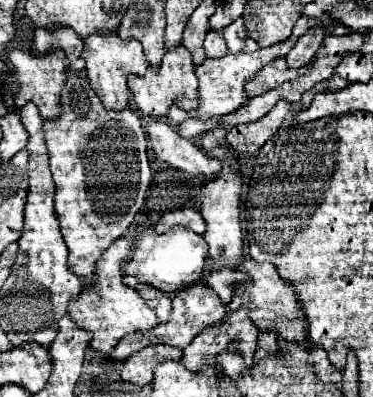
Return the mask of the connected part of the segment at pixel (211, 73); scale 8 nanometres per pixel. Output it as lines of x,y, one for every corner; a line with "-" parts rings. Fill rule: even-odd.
303,16
297,24
295,24
295,30
293,30
293,36
281,44
273,44
273,46
267,46
267,48
259,48
255,52
239,52
239,54
227,54
223,58
205,58
203,64
199,64
195,68
197,72
197,80
199,80
199,106
197,110
181,110
179,106
173,106
173,110
169,110
169,114
165,116
165,122
169,126
179,126
181,122
189,120
191,116
199,116
199,118
209,118
209,116
223,116
223,114
229,114
229,112
235,112
239,106
245,104
245,94
243,94
243,84
245,80
255,74
259,68
263,68
265,64
269,64
273,58
277,56
287,56
289,50
293,48
293,44
297,42
297,38
301,34
307,32
307,26
321,26
319,20
311,18
311,24
309,24
309,16

